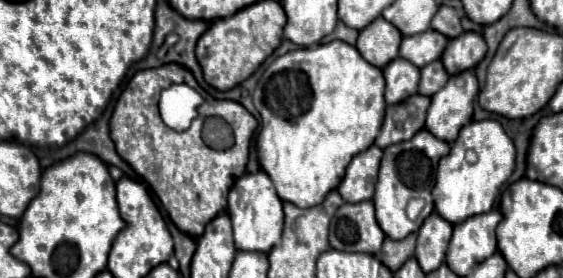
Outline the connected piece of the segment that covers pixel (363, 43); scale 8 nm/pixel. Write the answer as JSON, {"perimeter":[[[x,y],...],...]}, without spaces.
{"perimeter":[[[378,17],[366,29],[360,31],[356,49],[368,63],[382,69],[394,57],[398,57],[400,41],[402,35],[398,33],[398,29],[392,23],[388,23],[384,17]]]}

